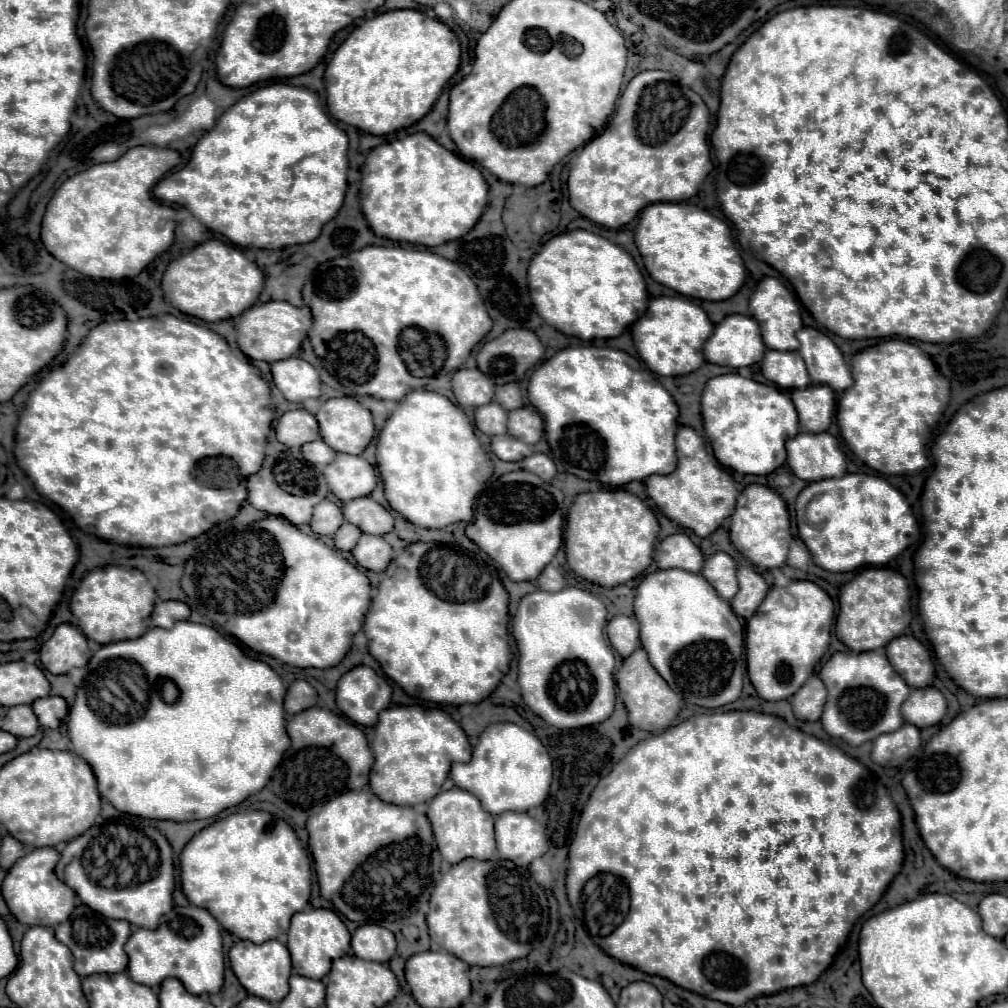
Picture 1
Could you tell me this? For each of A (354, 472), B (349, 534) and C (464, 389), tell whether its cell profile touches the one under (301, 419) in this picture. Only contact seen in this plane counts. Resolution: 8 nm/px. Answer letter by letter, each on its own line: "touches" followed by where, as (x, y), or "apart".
A: apart
B: apart
C: apart

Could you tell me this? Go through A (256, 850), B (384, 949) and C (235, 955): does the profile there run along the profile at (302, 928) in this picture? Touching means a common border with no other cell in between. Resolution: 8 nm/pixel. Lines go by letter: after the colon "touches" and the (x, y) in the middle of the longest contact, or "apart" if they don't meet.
A: touches (292, 916)
B: touches (350, 944)
C: touches (289, 955)

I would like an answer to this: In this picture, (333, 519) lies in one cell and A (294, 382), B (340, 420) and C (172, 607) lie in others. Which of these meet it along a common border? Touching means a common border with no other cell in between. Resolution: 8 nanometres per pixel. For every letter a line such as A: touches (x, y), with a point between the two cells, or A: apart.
A: apart
B: apart
C: apart

